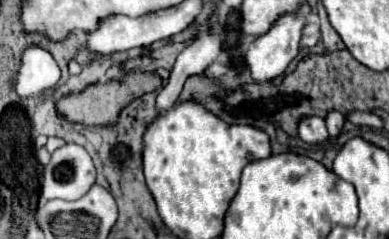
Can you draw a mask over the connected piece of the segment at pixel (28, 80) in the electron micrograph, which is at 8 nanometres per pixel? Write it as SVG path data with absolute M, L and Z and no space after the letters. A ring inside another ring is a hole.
M30 47L24 51L24 57L22 57L22 69L18 71L16 75L16 91L18 95L22 97L38 97L42 91L46 89L52 89L60 79L60 69L56 65L56 61L52 59L52 55L44 49L38 49L38 47Z

